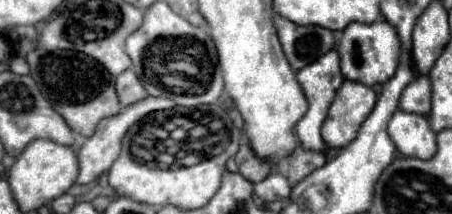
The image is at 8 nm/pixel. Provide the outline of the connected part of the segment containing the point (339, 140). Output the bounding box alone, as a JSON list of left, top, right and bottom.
[321,79,377,149]

